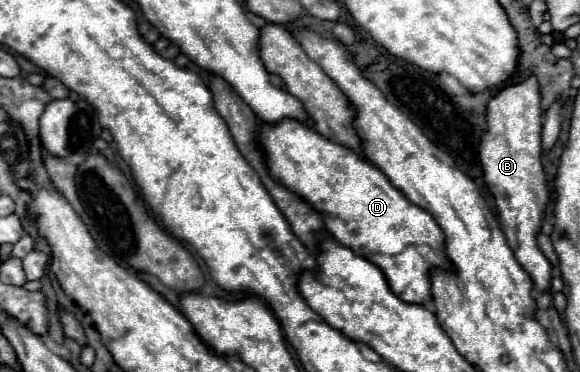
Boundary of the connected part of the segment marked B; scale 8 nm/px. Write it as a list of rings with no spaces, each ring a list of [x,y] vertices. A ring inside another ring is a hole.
[[[534,76],[524,84],[512,84],[502,88],[490,102],[486,110],[488,132],[484,132],[480,142],[480,160],[484,168],[484,180],[496,198],[500,212],[500,224],[504,228],[508,246],[512,248],[516,260],[532,276],[538,290],[550,288],[550,264],[540,252],[536,234],[540,232],[542,214],[548,204],[548,188],[542,170],[542,110],[540,110],[540,90]]]

